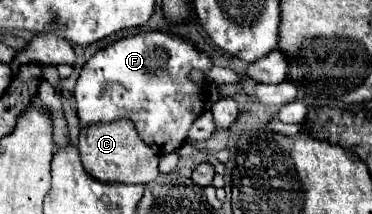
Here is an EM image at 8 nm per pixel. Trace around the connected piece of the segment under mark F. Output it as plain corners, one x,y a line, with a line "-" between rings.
160,31
138,33
110,43
86,61
80,71
74,89
80,125
130,119
140,139
152,147
156,155
172,153
186,141
190,125
204,111
206,103
206,85
192,83
188,73
192,69
208,71
210,67
212,59
206,53
180,37

